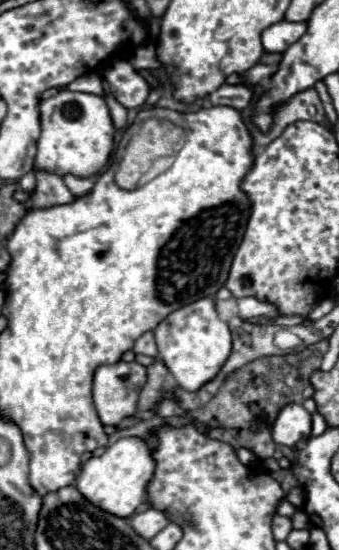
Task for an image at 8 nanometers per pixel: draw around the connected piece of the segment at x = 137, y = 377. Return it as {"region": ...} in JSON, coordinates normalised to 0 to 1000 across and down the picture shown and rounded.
{"region":[[[351,655],[327,665],[286,669],[274,691],[274,731],[310,775],[345,775],[398,753],[428,684],[428,665],[404,658]]]}

